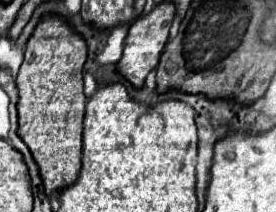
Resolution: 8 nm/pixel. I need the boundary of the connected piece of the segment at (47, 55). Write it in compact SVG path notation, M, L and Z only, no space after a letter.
M49 17L41 21L27 43L25 61L17 75L19 89L19 137L29 147L43 179L45 193L57 193L73 185L81 171L81 133L85 117L83 65L87 45L63 19Z

